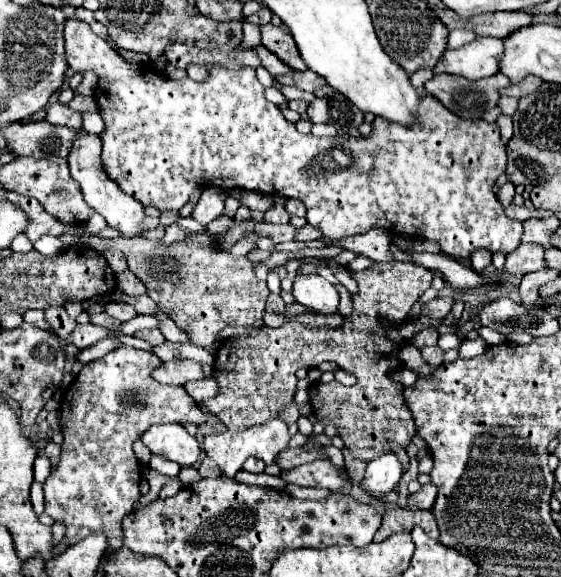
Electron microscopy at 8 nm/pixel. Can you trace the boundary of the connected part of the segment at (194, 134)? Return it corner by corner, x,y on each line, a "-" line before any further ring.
68,20
66,28
64,28
64,40
66,40
66,62
74,72
86,72
86,70
94,70
98,76
98,88
96,88
96,100
100,106
100,114
102,120
106,124
106,130
102,132
102,164
104,170
118,182
120,190
130,194
132,198
136,198
138,202
142,202
144,206
154,206
158,210
180,210
190,194
194,192
194,186
218,186
218,188
244,188
244,190
254,190
254,192
262,192
262,194
284,194
288,198
298,198
304,202
306,206
306,220
308,224
316,226
322,230
324,236
330,238
346,238
346,236
354,236
354,234
364,234
372,228
386,228
390,232
402,234
402,236
410,236
410,238
426,238
426,240
434,240
440,244
442,254
454,258
454,260
468,260
472,256
474,250
488,250
488,252
502,252
502,254
510,254
520,246
520,238
524,234
522,222
520,220
512,220
504,214
504,206
500,204
500,200
496,198
492,186
496,182
496,178
500,174
504,174
506,170
506,146
502,144
502,134
498,124
490,124
486,120
464,120
454,116
448,108
444,108
442,104
438,104
438,100
430,98
428,94
422,96
422,104
420,104
420,120
418,120
418,128
402,128
400,124
390,124
388,120
376,118
372,122
372,132
368,136
350,136
350,134
336,134
332,138
318,138
314,134
300,134
296,130
296,126
292,122
288,122
282,112
278,110
276,104
268,102
264,96
264,86
258,82
254,68
240,68
240,70
232,70
220,64
212,64
208,66
208,78
204,82
194,82
188,76
180,78
180,80
172,80
166,76
160,76
154,70
142,70
142,66
138,64
130,64
126,62
104,38
96,36
90,26
86,22
80,20

